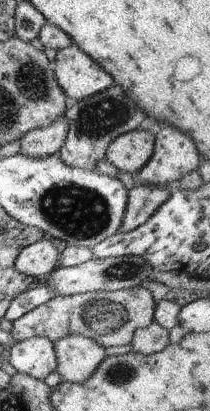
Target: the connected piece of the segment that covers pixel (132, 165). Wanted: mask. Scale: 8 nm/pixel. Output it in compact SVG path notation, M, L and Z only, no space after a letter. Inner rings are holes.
M134 129L117 136L108 145L105 158L118 170L134 175L150 160L154 143L155 136L148 129Z

